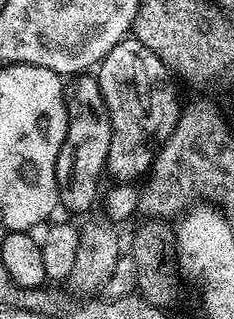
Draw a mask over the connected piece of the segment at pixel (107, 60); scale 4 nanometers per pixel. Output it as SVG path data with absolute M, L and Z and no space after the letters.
M128 36L118 42L99 63L97 77L111 120L111 139L109 140L106 171L110 177L112 174L112 179L120 183L134 183L143 173L146 175L154 167L155 155L163 147L165 140L169 140L179 119L181 105L179 106L179 98L175 95L175 86L171 83L172 71L168 70L167 65L153 52L149 52L145 44L141 44L133 36Z

